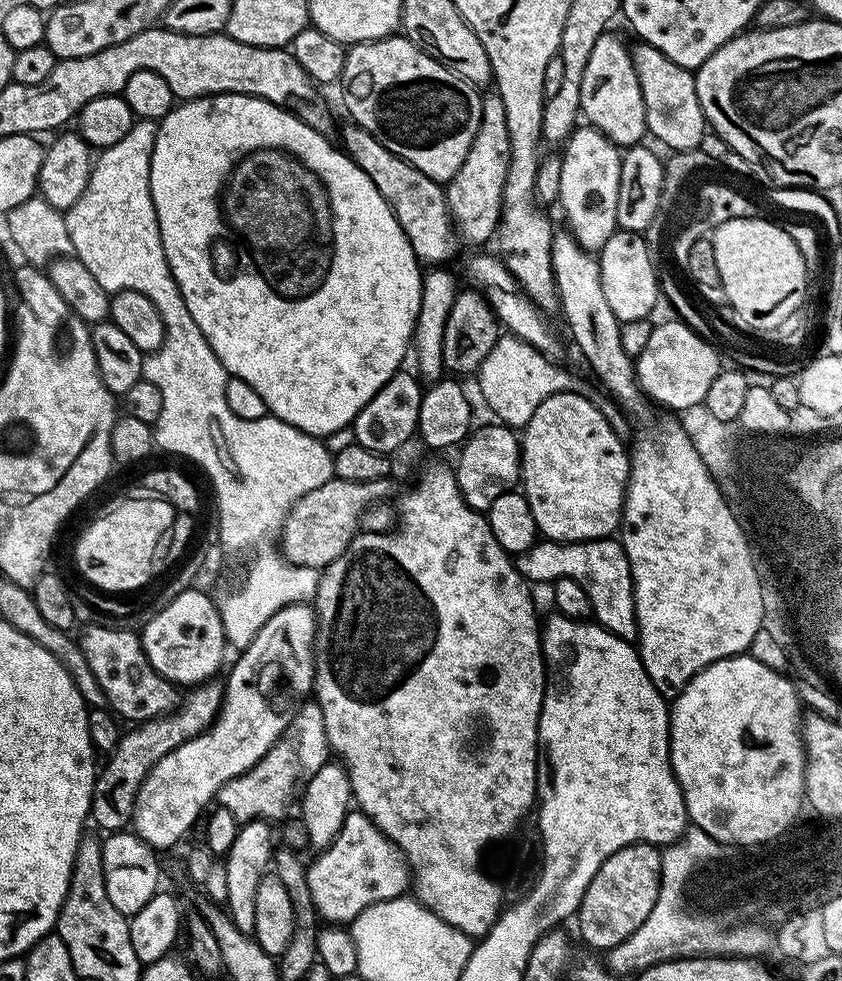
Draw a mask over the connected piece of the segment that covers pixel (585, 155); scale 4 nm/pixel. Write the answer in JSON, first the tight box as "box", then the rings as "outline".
{"box":[558,126,621,254],"outline":[[[591,126],[577,127],[562,148],[558,204],[564,207],[564,216],[568,219],[567,231],[593,254],[599,253],[600,247],[618,231],[616,211],[621,155],[621,149],[610,142],[610,138]]]}

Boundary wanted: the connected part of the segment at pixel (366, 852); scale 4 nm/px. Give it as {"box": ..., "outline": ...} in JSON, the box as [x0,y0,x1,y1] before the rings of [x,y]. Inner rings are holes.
{"box":[307,810,410,926],"outline":[[[350,810],[342,822],[342,830],[330,842],[328,848],[319,853],[316,861],[307,865],[310,898],[316,915],[325,925],[348,926],[370,906],[378,902],[396,900],[410,888],[408,859],[402,850],[366,814]]]}

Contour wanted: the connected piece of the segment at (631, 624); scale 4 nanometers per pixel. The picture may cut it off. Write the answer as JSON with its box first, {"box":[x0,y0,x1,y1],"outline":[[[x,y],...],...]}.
{"box":[515,538,638,642],"outline":[[[605,538],[602,540],[546,540],[537,539],[536,545],[530,550],[519,553],[515,557],[516,569],[524,573],[529,581],[548,580],[554,582],[558,578],[574,578],[582,590],[586,590],[586,595],[590,597],[592,616],[595,623],[601,628],[612,632],[616,636],[622,637],[629,642],[635,641],[638,636],[636,627],[636,599],[632,593],[632,571],[630,562],[626,558],[624,545],[616,538]]]}

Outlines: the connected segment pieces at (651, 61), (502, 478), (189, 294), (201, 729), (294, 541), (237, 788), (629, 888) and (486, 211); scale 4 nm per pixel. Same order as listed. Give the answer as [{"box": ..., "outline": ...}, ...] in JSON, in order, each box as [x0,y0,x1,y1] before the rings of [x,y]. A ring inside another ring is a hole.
[{"box":[630,43,706,152],"outline":[[[633,43],[630,51],[634,70],[638,74],[638,86],[642,86],[648,132],[656,135],[672,152],[699,149],[700,139],[706,135],[706,121],[698,102],[695,75],[689,69],[678,66],[678,62],[670,62],[666,54],[654,50],[654,46],[649,44]]]},{"box":[454,423,520,513],"outline":[[[491,423],[485,428],[477,427],[469,435],[459,449],[460,457],[454,463],[456,481],[464,501],[482,513],[487,513],[490,502],[494,502],[498,494],[513,491],[520,480],[520,440],[517,433],[507,424]]]},{"box":[150,92,422,438],"outline":[[[217,92],[207,96],[199,96],[197,100],[186,100],[177,103],[172,111],[167,112],[163,120],[159,121],[156,137],[154,138],[150,172],[152,201],[158,218],[164,253],[168,259],[172,276],[176,279],[178,290],[186,302],[186,310],[190,310],[190,315],[193,316],[194,322],[198,322],[198,330],[202,330],[206,342],[214,350],[214,354],[220,359],[229,376],[237,376],[242,378],[242,382],[248,383],[262,397],[262,402],[266,402],[271,415],[317,438],[327,438],[334,434],[335,431],[349,427],[355,421],[356,415],[362,410],[362,406],[366,406],[366,402],[370,402],[370,398],[374,398],[374,394],[378,394],[378,390],[382,390],[382,386],[386,386],[386,382],[390,382],[390,378],[394,373],[401,371],[403,364],[400,363],[403,362],[404,355],[409,355],[412,332],[416,328],[416,319],[420,309],[420,286],[422,283],[421,261],[416,259],[412,243],[406,238],[402,226],[398,226],[398,218],[394,218],[390,206],[384,201],[382,194],[378,194],[374,182],[370,182],[370,178],[366,178],[366,174],[348,157],[347,152],[341,150],[337,145],[336,149],[327,140],[328,138],[325,133],[314,130],[307,122],[301,120],[296,113],[289,112],[286,108],[279,108],[268,100],[259,100],[256,96],[243,96],[237,92]]]},{"box":[91,682,224,834],"outline":[[[205,682],[195,685],[188,697],[179,701],[171,714],[161,714],[154,720],[145,720],[121,735],[116,749],[103,761],[96,774],[96,785],[92,791],[91,823],[101,828],[101,833],[111,834],[127,829],[132,822],[136,809],[136,795],[153,766],[166,754],[182,746],[190,738],[202,735],[220,714],[220,705],[224,703],[224,684]]]},{"box":[278,479,392,570],"outline":[[[330,479],[318,490],[310,490],[301,498],[284,520],[284,528],[278,537],[278,547],[283,557],[292,564],[301,564],[307,568],[323,570],[334,558],[338,558],[350,546],[350,542],[361,527],[360,519],[373,504],[389,499],[392,492],[391,479],[378,482],[346,482]],[[357,527],[357,528],[356,528]]]},{"box":[215,700,331,825],"outline":[[[314,700],[305,701],[278,742],[246,774],[224,783],[215,801],[219,807],[230,810],[240,825],[251,820],[280,818],[287,812],[295,792],[297,795],[298,787],[329,763],[331,752],[321,707]]]},{"box":[574,844,661,950],"outline":[[[631,844],[606,858],[598,866],[598,874],[590,878],[586,894],[582,894],[580,909],[574,924],[580,927],[580,936],[592,948],[607,950],[626,942],[654,910],[660,889],[661,849],[655,844]]]},{"box":[446,94,510,244],"outline":[[[495,94],[483,97],[484,105],[480,115],[480,125],[474,134],[474,142],[458,170],[446,184],[448,197],[448,213],[452,215],[452,222],[459,239],[468,244],[484,244],[496,235],[496,226],[500,223],[500,207],[502,194],[506,186],[506,170],[510,166],[510,140],[506,130],[506,110],[502,106],[502,98]]]}]

